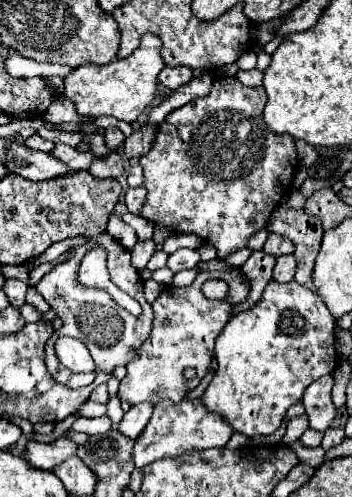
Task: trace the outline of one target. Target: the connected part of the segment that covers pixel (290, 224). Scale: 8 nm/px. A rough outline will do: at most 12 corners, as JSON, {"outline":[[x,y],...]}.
{"outline":[[278,206],[268,232],[296,246],[296,282],[316,292],[314,260],[322,242],[318,218]]}

